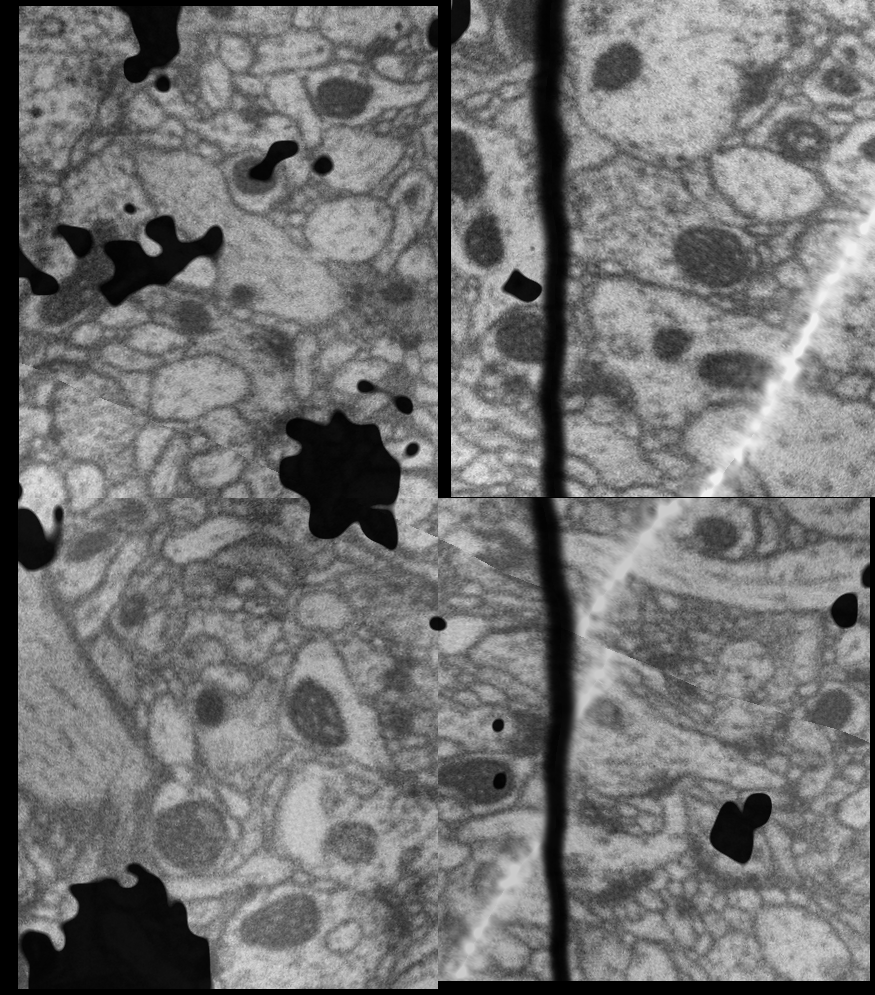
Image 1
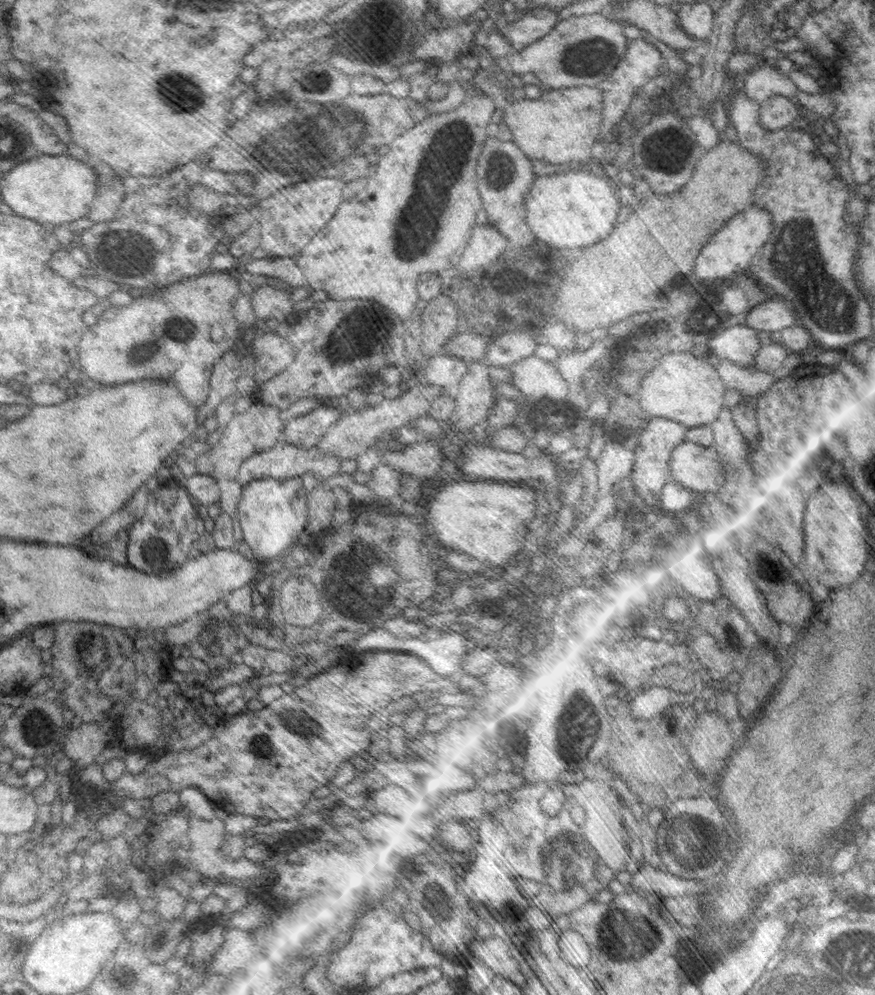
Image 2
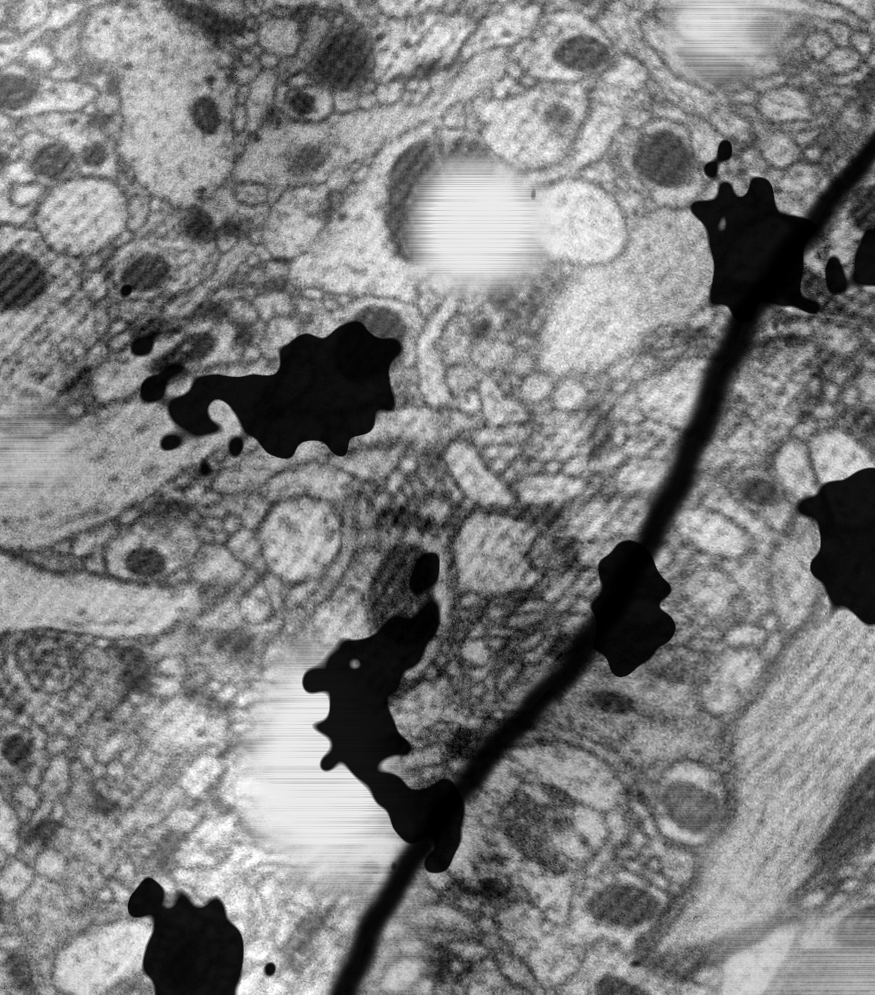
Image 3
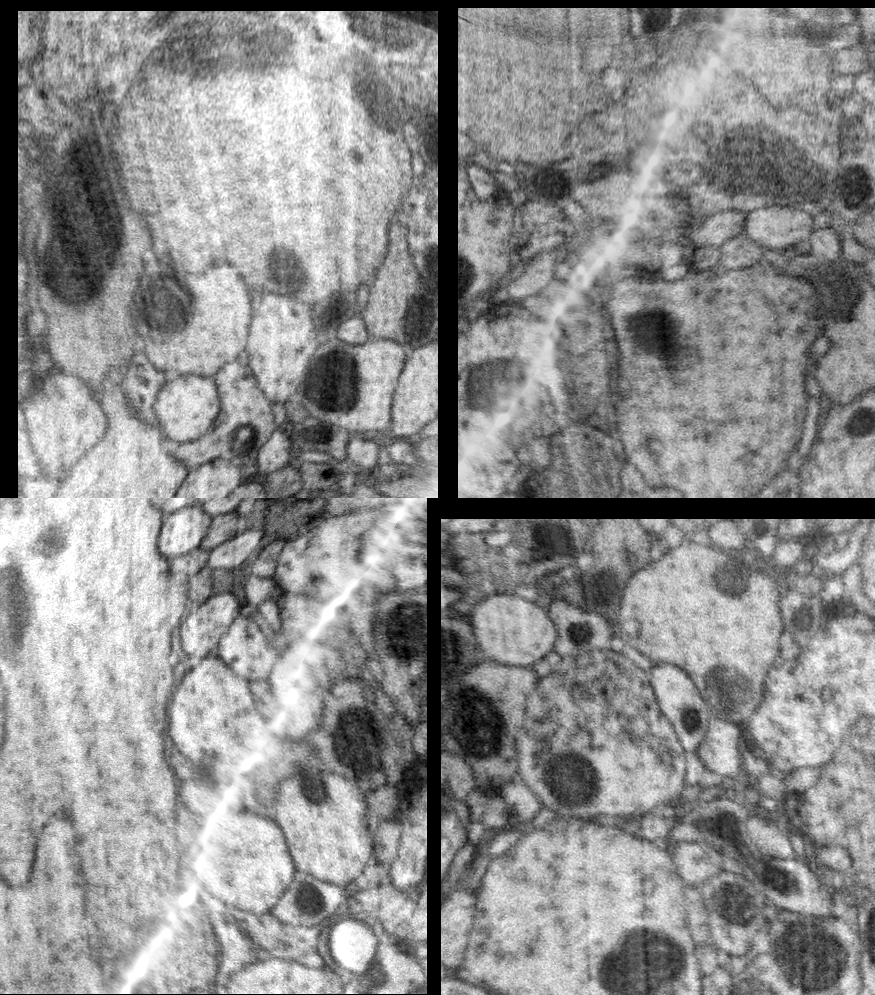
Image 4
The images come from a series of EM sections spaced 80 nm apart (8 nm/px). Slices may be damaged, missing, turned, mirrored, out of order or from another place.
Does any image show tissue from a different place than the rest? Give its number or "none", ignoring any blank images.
4

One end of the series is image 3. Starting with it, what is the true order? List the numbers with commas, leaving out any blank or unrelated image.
3, 2, 1

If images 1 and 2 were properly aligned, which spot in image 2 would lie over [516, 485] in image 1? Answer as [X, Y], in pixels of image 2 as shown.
[354, 495]

